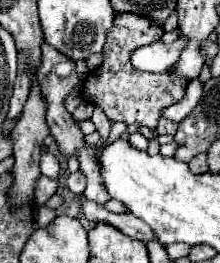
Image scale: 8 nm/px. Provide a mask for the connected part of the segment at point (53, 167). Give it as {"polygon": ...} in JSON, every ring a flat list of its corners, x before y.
{"polygon":[[42,154,42,156,40,156,40,170,42,170,42,174,48,176,48,178,58,178,60,166,58,166,56,156,52,156,52,154]]}

